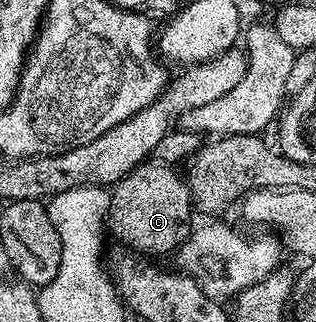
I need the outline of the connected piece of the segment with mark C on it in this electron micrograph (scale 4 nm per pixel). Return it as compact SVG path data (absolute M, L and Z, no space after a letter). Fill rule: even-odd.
M147 160L142 162L136 169L132 172L128 172L124 177L118 182L114 183L112 189L110 190L110 216L108 219L108 234L115 238L122 246L127 246L127 251L133 252L138 256L154 256L150 254L166 254L169 252L177 251L178 247L181 246L183 240L190 235L192 229L192 221L190 222L190 210L192 211L192 199L190 196L190 187L188 185L187 179L182 178L177 174L175 167L173 165L164 162L155 162L153 160Z

